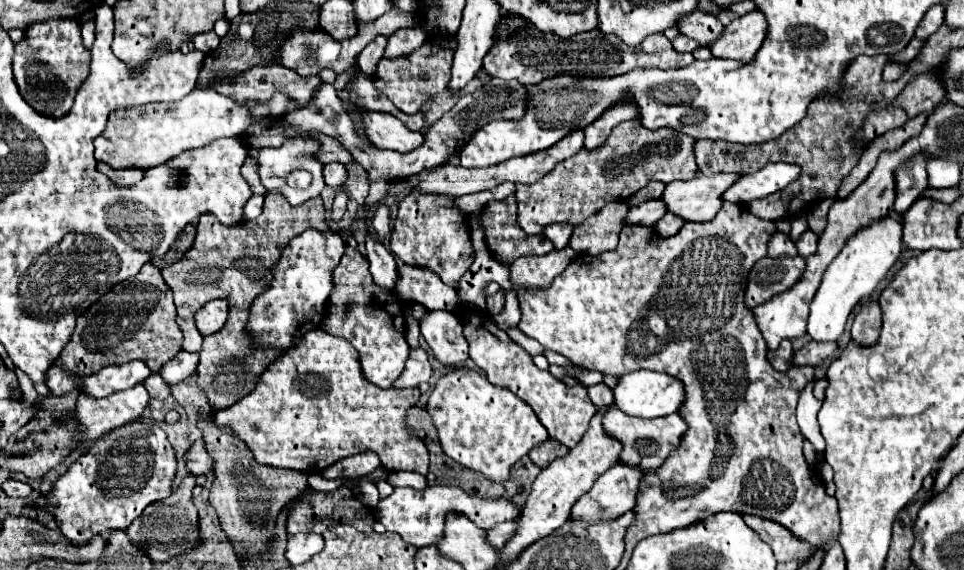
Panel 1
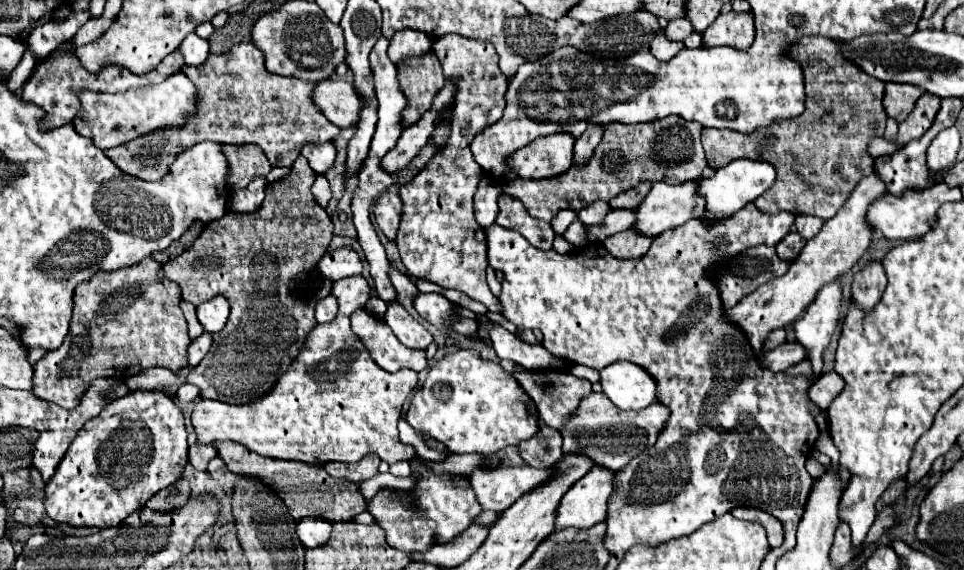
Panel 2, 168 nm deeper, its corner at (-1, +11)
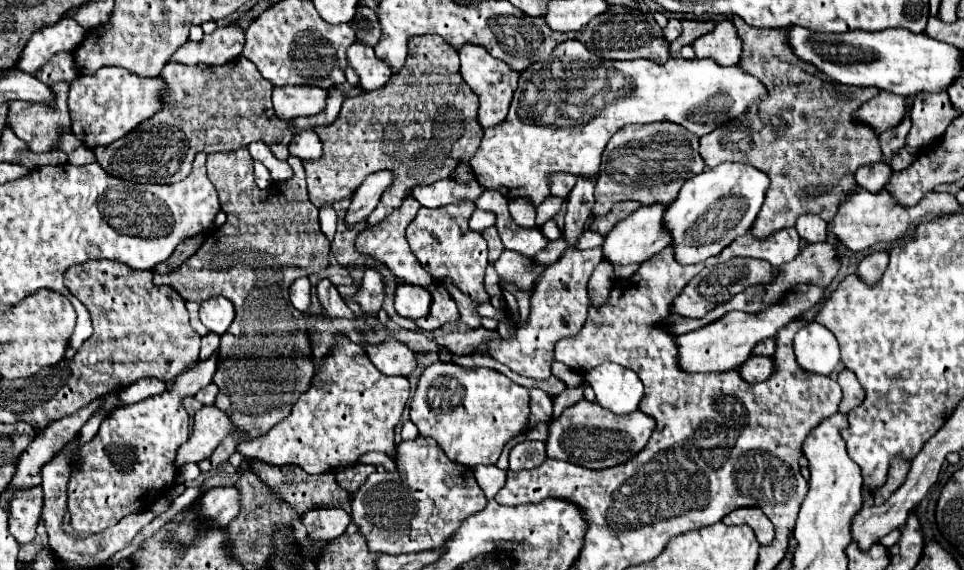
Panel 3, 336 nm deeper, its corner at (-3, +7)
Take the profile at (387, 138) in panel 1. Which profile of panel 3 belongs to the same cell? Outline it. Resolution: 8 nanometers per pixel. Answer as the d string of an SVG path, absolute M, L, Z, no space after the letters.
M276 87L272 93L274 111L280 119L318 115L328 101L328 89L322 87Z

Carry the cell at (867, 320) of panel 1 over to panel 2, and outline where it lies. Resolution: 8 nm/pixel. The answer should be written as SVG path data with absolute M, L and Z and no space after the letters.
M870 261L860 271L854 273L852 297L862 309L874 307L886 289L886 275L880 261Z

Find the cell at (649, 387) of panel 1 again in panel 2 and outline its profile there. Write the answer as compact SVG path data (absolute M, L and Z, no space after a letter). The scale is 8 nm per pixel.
M616 361L600 371L606 397L622 411L638 411L656 403L656 381L630 361Z

